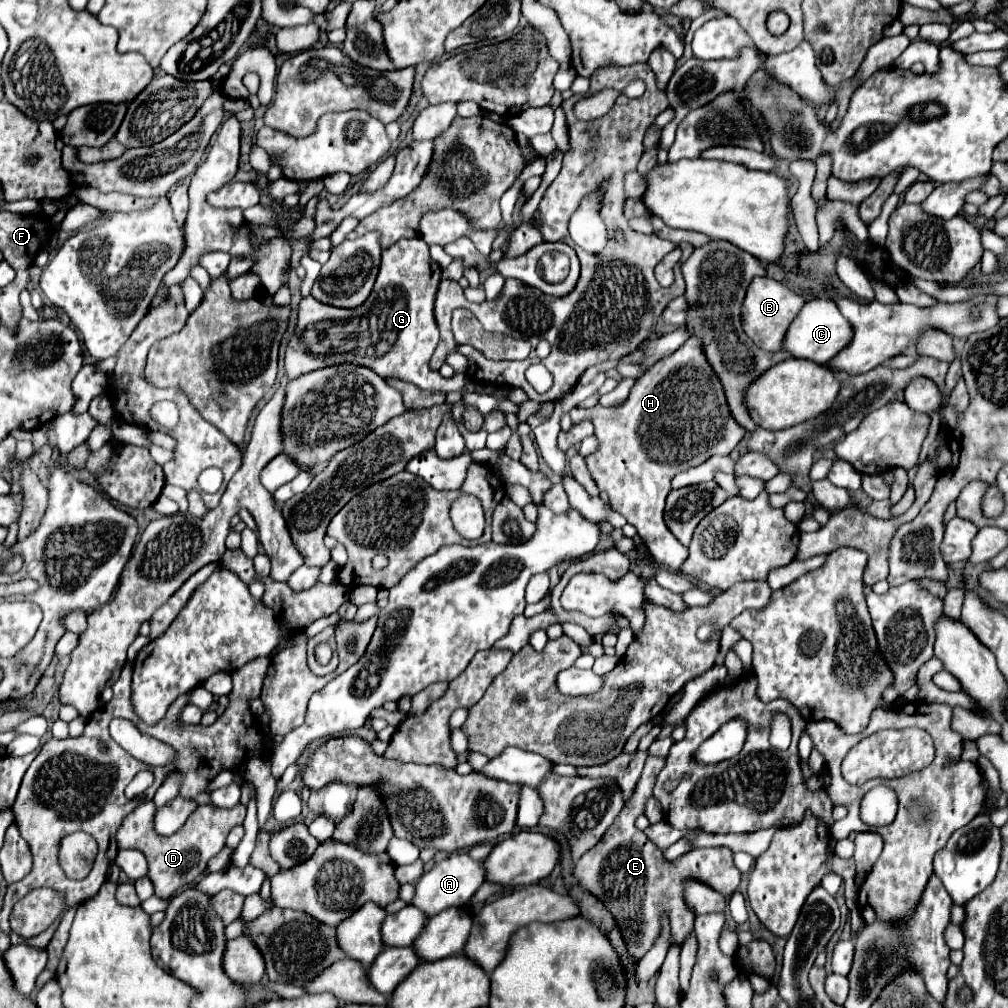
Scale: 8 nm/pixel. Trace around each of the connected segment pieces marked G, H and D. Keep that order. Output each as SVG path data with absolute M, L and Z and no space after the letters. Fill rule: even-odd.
M414 237L398 241L382 251L380 273L370 297L362 305L344 309L324 305L314 297L304 297L298 309L296 333L286 351L288 379L296 379L318 367L358 363L382 377L396 377L412 383L422 391L460 391L468 381L465 373L454 373L446 378L430 369L430 357L440 339L434 319L440 279L442 269L432 261L428 245L420 237Z
M690 337L690 339L688 339L682 347L678 347L674 353L670 353L670 355L662 357L660 361L656 361L656 363L634 383L628 399L626 399L620 407L602 407L602 405L596 405L596 407L592 407L592 409L574 408L569 412L569 415L573 424L577 424L578 419L588 419L588 421L592 421L592 423L594 423L594 435L598 437L598 441L608 441L608 439L610 439L610 449L598 449L598 451L594 451L596 457L592 457L592 459L602 459L602 461L604 461L604 469L588 469L588 471L590 471L592 479L596 481L598 489L604 491L604 493L610 497L612 509L618 511L620 515L624 515L626 521L638 529L638 535L642 537L642 541L646 543L648 551L652 553L652 557L654 557L656 561L668 565L670 569L680 569L680 565L684 563L684 559L686 559L686 555L688 555L688 549L686 549L682 543L678 543L678 539L674 539L674 535L670 535L670 531L668 531L668 527L666 527L666 523L664 523L664 503L666 503L666 495L668 495L670 489L672 489L672 487L670 487L670 481L672 481L672 477L674 477L676 473L686 471L686 469L690 469L690 467L696 467L696 465L704 463L704 461L710 459L712 455L730 455L730 451L732 451L732 449L742 441L742 437L746 435L744 427L740 427L740 425L736 423L736 419L732 417L732 413L730 413L730 407L728 407L728 403L726 403L726 395L724 395L722 381L718 379L718 375L714 373L712 365L710 365L708 359L706 359L702 339Z
M142 803L138 805L122 823L118 831L118 847L120 849L140 849L148 857L150 865L150 879L156 889L156 897L160 899L170 899L180 887L192 883L200 873L204 873L204 867L212 855L216 855L226 841L226 835L230 833L232 827L242 825L246 817L246 807L238 803L232 809L220 809L214 805L198 805L196 811L186 819L182 829L178 829L170 837L160 837L152 829L152 821L146 819L144 815L154 815L154 803ZM142 815L142 817L136 817Z

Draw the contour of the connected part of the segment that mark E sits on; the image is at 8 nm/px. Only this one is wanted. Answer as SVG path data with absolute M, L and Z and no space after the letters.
M648 757L644 763L644 771L634 787L634 793L626 801L624 809L620 811L618 819L610 825L610 829L602 835L602 839L588 849L582 859L576 863L576 877L580 879L582 887L588 889L592 895L602 899L606 907L614 913L622 935L628 945L630 957L644 957L644 953L652 947L658 931L660 931L660 913L670 915L672 925L672 941L682 943L682 939L694 927L694 915L684 907L682 901L682 881L684 879L702 879L710 887L723 887L723 895L730 898L740 885L740 871L734 865L732 851L728 847L708 847L708 849L694 849L686 855L678 857L676 861L666 861L662 851L650 843L640 831L634 821L638 815L644 813L646 801L654 793L656 775L664 767L664 757Z

